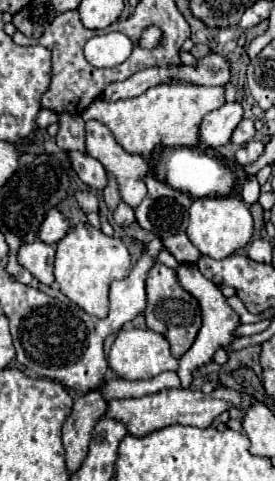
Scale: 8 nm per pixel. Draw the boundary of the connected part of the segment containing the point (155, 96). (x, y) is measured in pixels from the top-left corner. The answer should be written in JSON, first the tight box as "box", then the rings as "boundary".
{"box":[84,83,224,155],"boundary":[[[162,83],[150,87],[138,97],[106,103],[96,99],[84,113],[84,121],[96,119],[104,123],[120,147],[132,155],[152,155],[162,147],[196,147],[200,121],[212,109],[224,105],[224,87],[202,87],[184,83]]]}

